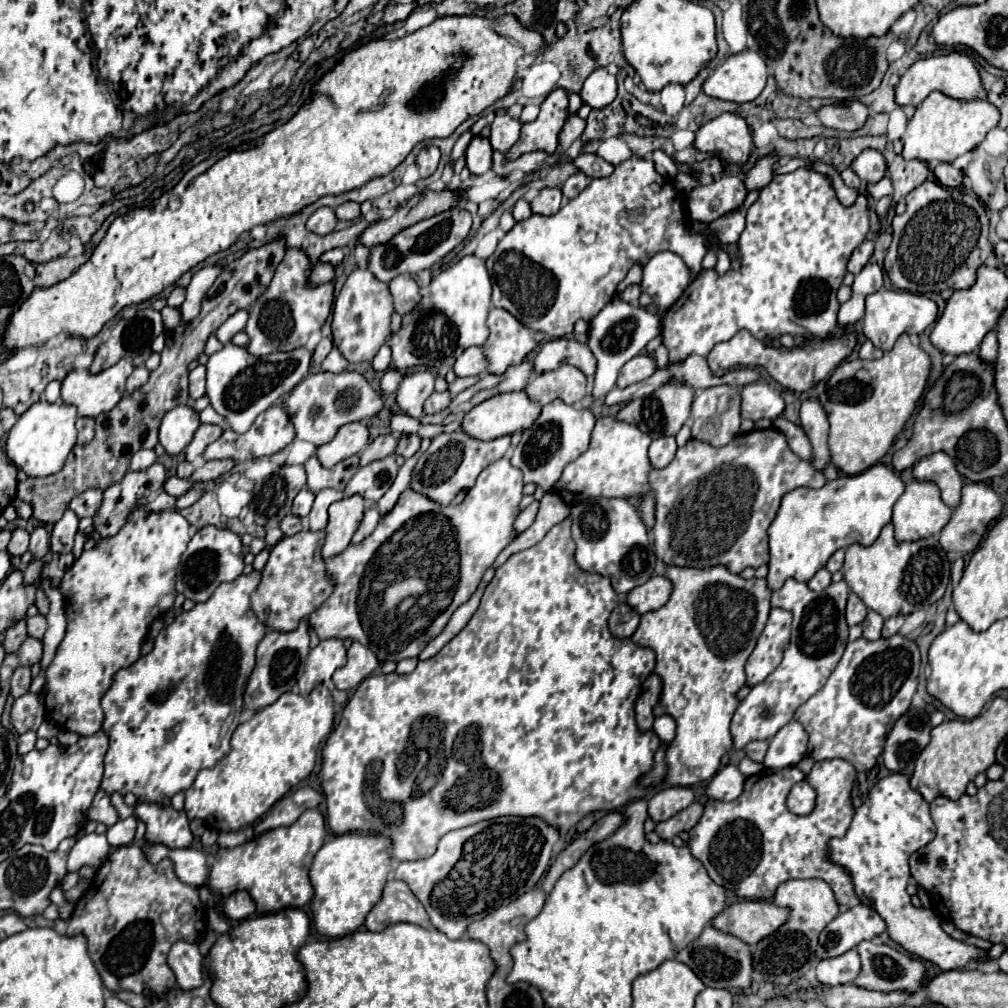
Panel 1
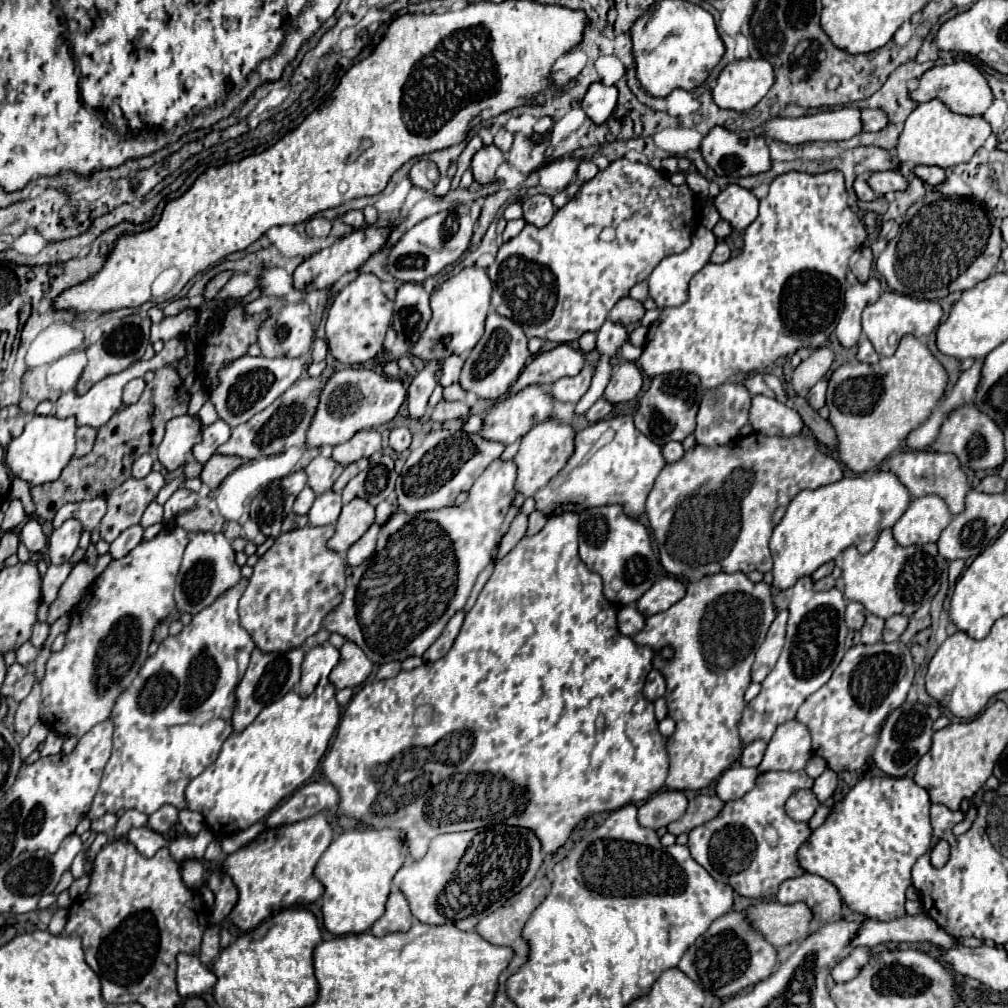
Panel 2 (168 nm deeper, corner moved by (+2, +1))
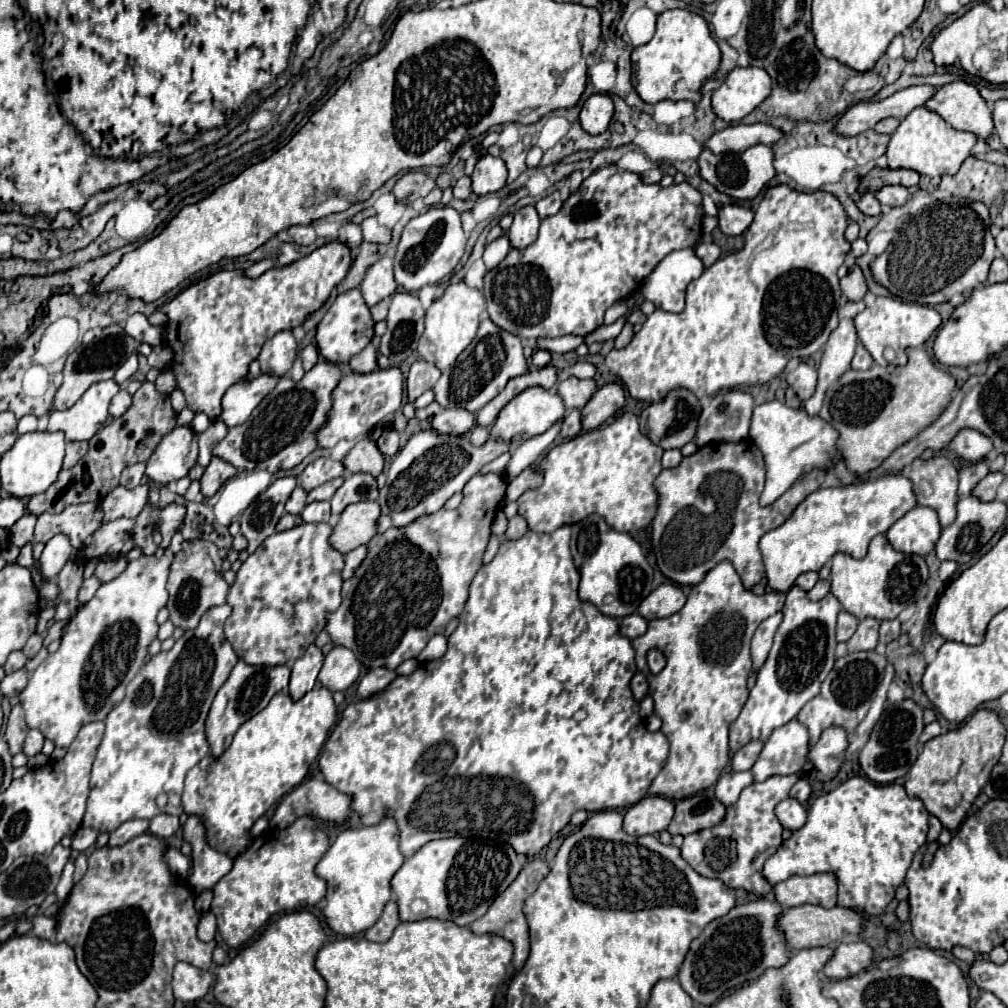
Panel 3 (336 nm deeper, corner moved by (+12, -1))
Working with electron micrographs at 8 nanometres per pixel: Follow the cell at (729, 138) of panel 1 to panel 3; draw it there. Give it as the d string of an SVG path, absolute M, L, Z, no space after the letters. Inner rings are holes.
M756 144L740 154L712 154L708 150L702 150L700 158L698 158L698 166L700 166L700 176L710 182L718 192L734 198L734 200L754 200L762 188L768 186L768 182L776 176L776 170L772 166L774 162L774 152L770 146L764 144Z

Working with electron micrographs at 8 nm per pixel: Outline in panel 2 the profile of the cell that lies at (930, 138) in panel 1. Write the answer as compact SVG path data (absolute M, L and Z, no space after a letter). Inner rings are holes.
M938 98L918 104L916 110L908 116L904 130L900 134L896 152L898 160L902 162L898 172L903 176L909 177L911 170L918 165L936 164L940 168L948 168L960 162L968 162L972 154L984 144L984 140L990 136L992 128L984 120L984 116L962 116L952 110Z

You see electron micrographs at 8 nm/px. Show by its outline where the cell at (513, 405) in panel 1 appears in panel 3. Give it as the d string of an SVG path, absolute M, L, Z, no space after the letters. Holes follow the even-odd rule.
M534 386L534 388L524 390L520 396L510 400L510 404L506 408L502 408L500 416L496 418L496 424L492 424L492 428L490 428L490 436L502 438L508 444L520 444L532 436L544 434L550 426L554 426L556 422L562 422L564 416L566 416L566 406L564 406L562 398L554 392Z

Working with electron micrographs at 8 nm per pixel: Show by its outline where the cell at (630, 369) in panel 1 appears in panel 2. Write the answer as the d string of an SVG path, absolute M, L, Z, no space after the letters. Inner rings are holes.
M622 362L616 366L610 384L606 386L604 398L612 404L632 400L642 388L642 370L636 362Z

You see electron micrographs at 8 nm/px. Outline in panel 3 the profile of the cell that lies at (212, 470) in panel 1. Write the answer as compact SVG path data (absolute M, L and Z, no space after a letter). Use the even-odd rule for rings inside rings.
M212 458L212 462L208 464L208 468L206 468L206 472L204 472L204 476L202 476L202 480L200 480L200 484L202 484L202 494L206 496L206 498L210 498L210 496L214 496L216 492L218 492L218 488L226 482L226 480L230 480L232 476L236 476L236 468L232 468L232 464L228 464L228 462L224 462L224 460L220 460L220 458Z

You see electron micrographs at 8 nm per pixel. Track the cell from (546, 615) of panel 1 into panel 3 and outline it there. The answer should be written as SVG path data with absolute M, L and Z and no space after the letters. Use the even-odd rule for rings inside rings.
M562 526L552 534L536 534L528 530L520 540L502 542L494 560L490 564L484 564L476 572L470 584L470 598L466 602L464 614L460 616L460 626L448 638L446 654L440 660L422 664L410 676L398 676L378 696L352 702L326 740L318 760L326 782L332 784L338 792L352 796L352 810L360 814L364 826L378 824L380 820L384 820L384 816L396 818L400 828L400 848L406 858L410 858L426 842L436 838L484 834L492 840L510 844L516 850L518 858L522 862L528 862L538 856L540 850L570 822L570 816L576 810L600 812L632 806L648 794L652 780L664 768L668 758L668 740L662 734L652 734L646 730L646 726L642 726L638 702L628 688L636 672L632 642L626 636L620 636L618 622L614 618L604 616L594 604L582 602L578 598L580 574L572 562L572 554L568 548L570 539L570 526Z

